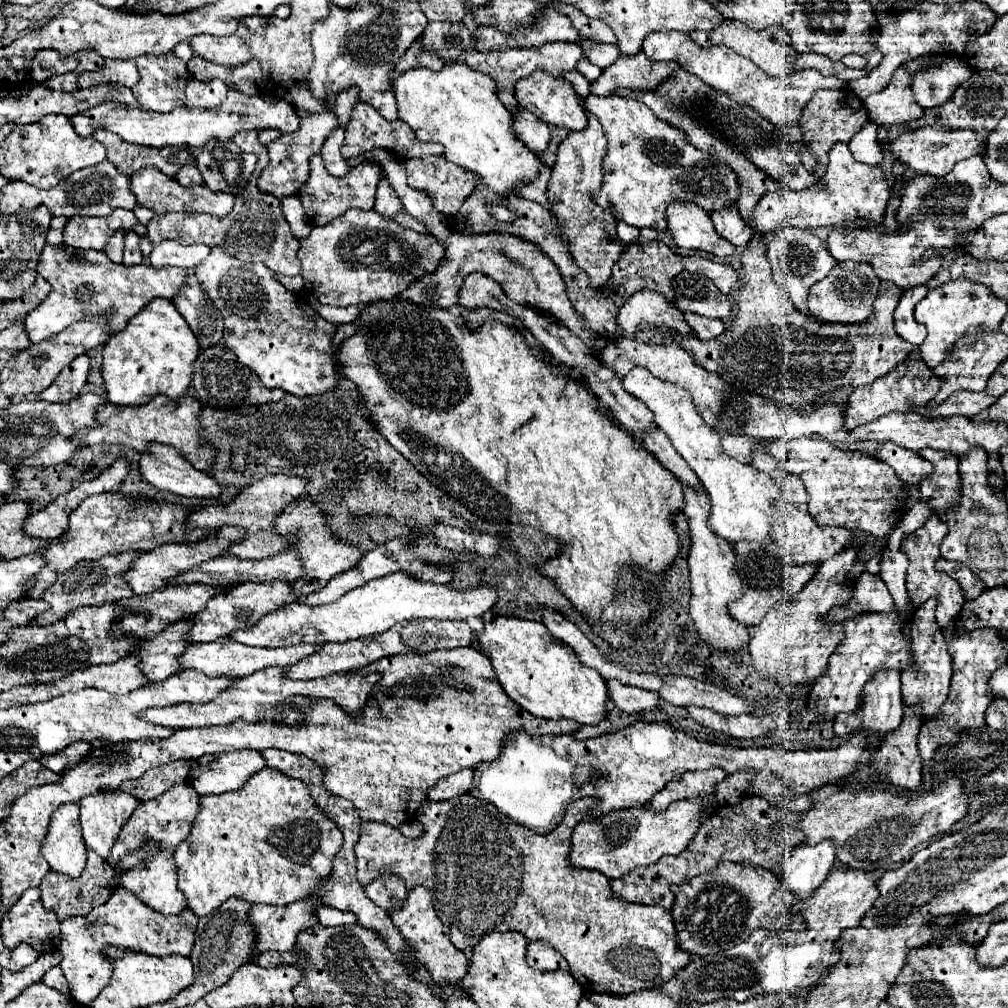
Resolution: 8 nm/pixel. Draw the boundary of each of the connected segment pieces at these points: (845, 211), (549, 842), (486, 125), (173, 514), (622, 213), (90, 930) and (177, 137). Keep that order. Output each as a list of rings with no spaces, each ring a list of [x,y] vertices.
[[[834,144],[828,158],[830,162],[826,176],[814,186],[800,192],[788,190],[788,192],[764,194],[750,216],[750,226],[762,234],[768,234],[778,230],[780,226],[794,226],[794,228],[816,228],[816,226],[834,226],[834,224],[840,226],[844,224],[844,220],[852,220],[858,216],[880,224],[886,202],[890,198],[884,170],[854,160],[854,156],[848,150],[848,144]]]
[[[464,794],[458,798],[452,798],[448,802],[424,802],[424,806],[420,808],[418,820],[424,824],[424,834],[416,840],[410,842],[408,838],[404,838],[400,834],[398,828],[392,826],[384,826],[384,824],[376,824],[376,822],[362,822],[360,826],[360,842],[356,844],[356,857],[357,857],[357,879],[362,886],[368,886],[373,880],[382,876],[384,872],[392,872],[396,876],[400,876],[406,884],[406,890],[410,892],[416,884],[422,884],[430,890],[432,894],[432,904],[434,910],[438,914],[438,918],[442,920],[442,924],[446,924],[450,928],[450,940],[458,950],[472,950],[482,936],[486,936],[488,932],[508,932],[508,930],[516,930],[522,932],[530,942],[540,940],[540,942],[548,942],[556,952],[560,952],[568,964],[570,964],[570,974],[580,982],[580,986],[584,986],[584,990],[588,992],[606,992],[606,994],[630,994],[642,988],[654,988],[664,984],[668,978],[672,978],[680,968],[684,968],[690,962],[690,954],[686,952],[678,952],[678,942],[676,942],[676,930],[674,930],[674,922],[670,912],[666,912],[662,906],[642,906],[642,904],[632,904],[632,902],[624,902],[622,898],[614,896],[610,880],[596,872],[596,870],[580,870],[580,868],[572,868],[568,866],[568,852],[570,852],[570,834],[574,830],[574,826],[588,814],[588,810],[596,804],[596,800],[590,798],[582,798],[572,802],[572,806],[566,810],[564,820],[550,832],[544,836],[536,836],[532,834],[528,828],[516,824],[514,820],[510,820],[506,814],[502,814],[500,810],[496,810],[496,806],[474,798],[472,794]]]
[[[446,64],[440,72],[428,70],[428,68],[412,68],[404,74],[400,74],[394,80],[394,94],[398,102],[398,118],[404,118],[404,122],[416,132],[416,138],[422,142],[438,142],[444,146],[444,158],[464,170],[470,170],[478,174],[476,186],[486,186],[500,198],[518,196],[518,186],[524,186],[526,182],[536,180],[542,160],[536,152],[532,152],[514,132],[512,114],[504,108],[504,104],[498,98],[496,82],[488,78],[488,74],[480,74],[466,64]]]
[[[104,492],[86,498],[68,518],[68,528],[60,538],[54,538],[48,542],[44,550],[40,550],[44,558],[44,566],[36,574],[36,584],[28,592],[26,598],[42,598],[44,590],[52,586],[62,572],[76,566],[84,560],[98,560],[108,554],[120,554],[120,552],[150,552],[164,544],[178,544],[178,542],[196,542],[208,534],[214,534],[214,530],[192,530],[186,532],[182,528],[184,520],[188,516],[188,510],[174,504],[156,504],[148,502],[144,498],[138,498],[136,502],[128,502],[122,494],[116,492]]]
[[[590,94],[588,97],[585,99],[585,108],[596,114],[607,137],[607,153],[602,160],[604,180],[602,180],[600,192],[592,194],[592,200],[610,212],[616,210],[616,220],[624,220],[636,228],[648,226],[654,230],[664,230],[666,228],[664,210],[672,198],[696,202],[708,212],[722,210],[728,202],[734,202],[738,198],[736,174],[732,174],[732,170],[724,166],[724,162],[694,148],[686,140],[684,132],[660,120],[656,114],[652,114],[652,110],[644,102],[636,98],[626,98],[626,96],[599,97]]]
[[[118,888],[110,900],[96,906],[86,918],[68,918],[62,922],[62,972],[70,984],[70,994],[78,1004],[90,1006],[92,1000],[108,986],[112,976],[112,960],[104,954],[106,946],[122,948],[128,952],[144,952],[152,956],[190,956],[196,936],[198,916],[186,908],[176,916],[164,916],[146,906],[134,892]]]
[[[236,90],[228,92],[226,102],[216,108],[216,110],[206,110],[206,108],[188,108],[180,106],[168,114],[162,112],[152,112],[152,110],[140,110],[140,108],[128,108],[128,106],[110,106],[110,102],[104,102],[100,106],[94,106],[92,110],[86,110],[84,114],[76,114],[70,118],[74,130],[80,136],[90,136],[90,130],[104,128],[110,132],[116,132],[122,140],[128,140],[132,144],[140,146],[154,146],[154,148],[164,148],[164,146],[190,146],[190,148],[200,148],[204,146],[210,138],[228,142],[240,132],[250,132],[250,130],[266,130],[274,128],[280,132],[294,132],[300,128],[300,116],[296,114],[294,106],[288,102],[266,102],[260,96],[244,96]]]

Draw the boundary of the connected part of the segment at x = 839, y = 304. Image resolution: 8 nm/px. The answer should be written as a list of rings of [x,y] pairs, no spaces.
[[[842,262],[836,264],[836,270],[812,286],[808,296],[808,314],[822,318],[824,322],[840,322],[840,324],[860,324],[872,316],[872,304],[878,296],[878,278],[872,276],[872,266],[862,262]]]

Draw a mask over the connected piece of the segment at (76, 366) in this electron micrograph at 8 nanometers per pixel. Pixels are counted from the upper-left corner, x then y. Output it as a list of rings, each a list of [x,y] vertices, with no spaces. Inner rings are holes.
[[[82,354],[80,358],[74,358],[58,376],[56,380],[40,394],[46,402],[68,402],[74,396],[80,394],[82,386],[86,384],[90,372],[90,358],[88,354]]]

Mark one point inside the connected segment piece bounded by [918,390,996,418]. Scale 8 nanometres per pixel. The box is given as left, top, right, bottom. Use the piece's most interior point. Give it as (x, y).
(968, 404)

